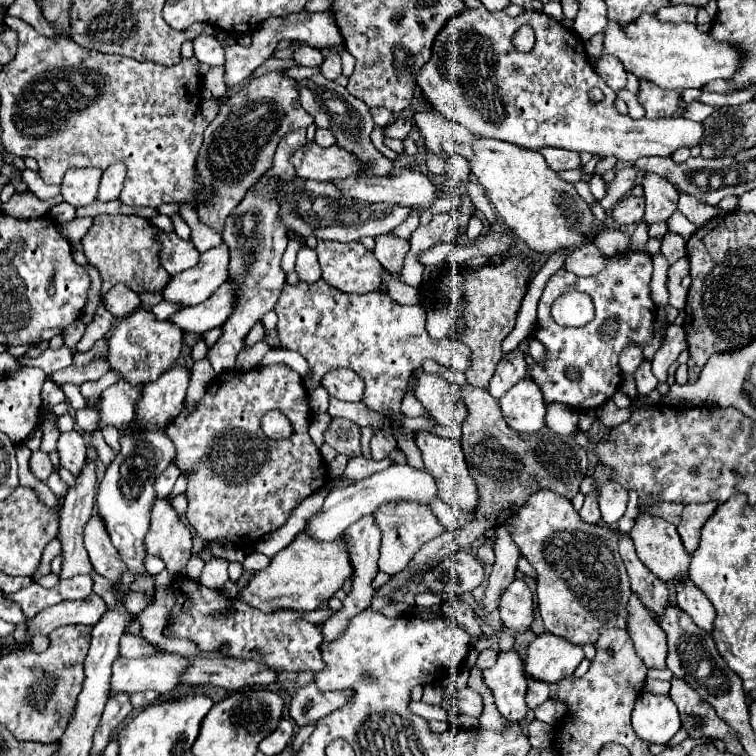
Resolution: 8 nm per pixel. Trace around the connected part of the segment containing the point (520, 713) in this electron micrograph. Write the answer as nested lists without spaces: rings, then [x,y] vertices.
[[[500,651],[496,665],[482,671],[484,683],[490,687],[498,711],[508,721],[524,719],[526,707],[526,675],[522,671],[520,655],[512,651]]]

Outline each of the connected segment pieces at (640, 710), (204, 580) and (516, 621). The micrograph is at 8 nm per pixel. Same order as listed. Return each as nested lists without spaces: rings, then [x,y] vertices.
[[[642,693],[632,711],[632,727],[640,739],[666,745],[680,729],[680,715],[668,695]]]
[[[212,559],[210,563],[204,565],[204,571],[198,579],[204,587],[210,589],[222,589],[222,585],[228,581],[228,561],[226,559]]]
[[[514,579],[504,591],[500,601],[500,619],[504,627],[524,633],[534,621],[534,601],[528,585],[522,579]]]

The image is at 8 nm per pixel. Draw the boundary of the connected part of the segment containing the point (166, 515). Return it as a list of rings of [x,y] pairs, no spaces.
[[[156,499],[152,521],[144,539],[146,553],[160,557],[170,573],[178,573],[192,555],[192,535],[168,499]]]

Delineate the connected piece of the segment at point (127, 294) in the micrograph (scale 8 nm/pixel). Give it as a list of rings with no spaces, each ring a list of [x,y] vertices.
[[[122,283],[112,287],[106,295],[106,309],[118,319],[130,315],[136,307],[140,307],[140,295]]]

